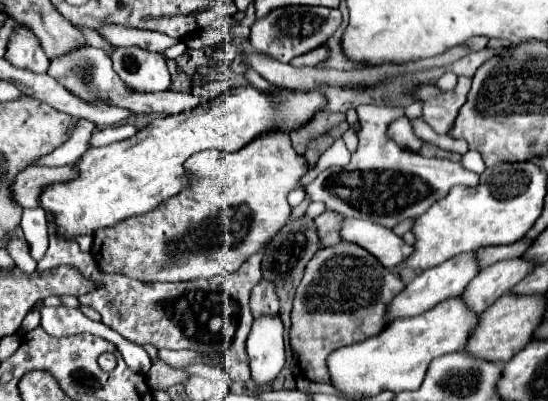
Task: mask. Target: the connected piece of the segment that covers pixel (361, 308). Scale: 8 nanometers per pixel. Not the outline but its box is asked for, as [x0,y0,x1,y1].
[289,243,405,381]

